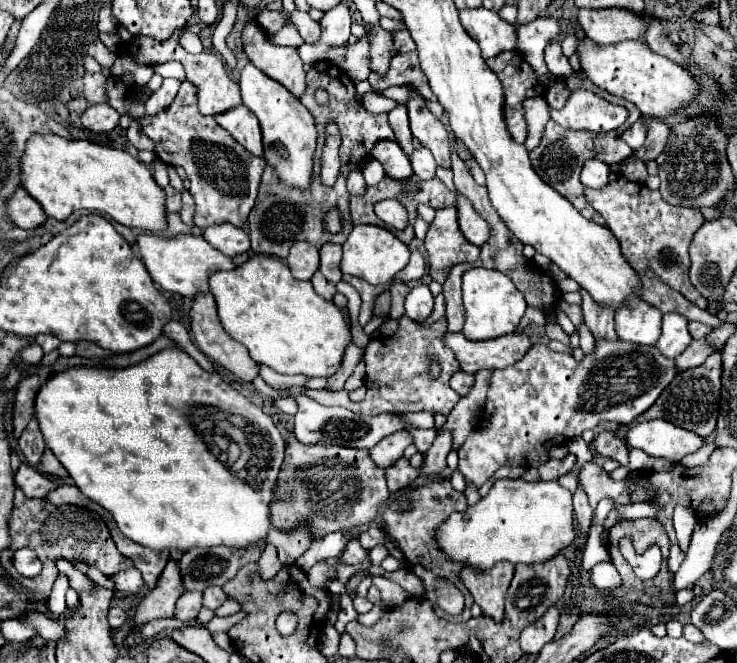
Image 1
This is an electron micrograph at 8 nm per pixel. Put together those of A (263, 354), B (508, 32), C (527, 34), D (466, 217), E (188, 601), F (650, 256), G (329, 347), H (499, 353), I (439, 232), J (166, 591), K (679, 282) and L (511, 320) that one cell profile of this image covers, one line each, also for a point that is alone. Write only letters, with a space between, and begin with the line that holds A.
A G
B
C
D
E
F K
H
I
J
L

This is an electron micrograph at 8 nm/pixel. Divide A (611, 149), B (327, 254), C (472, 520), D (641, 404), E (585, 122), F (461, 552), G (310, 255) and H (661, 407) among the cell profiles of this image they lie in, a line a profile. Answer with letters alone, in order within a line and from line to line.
A
B
C F
D
E
G
H

